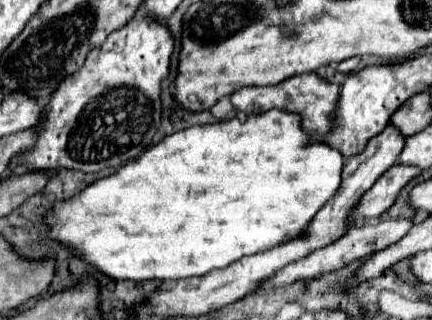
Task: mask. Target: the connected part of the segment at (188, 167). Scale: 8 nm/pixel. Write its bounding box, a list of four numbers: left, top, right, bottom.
[45,109,345,281]

